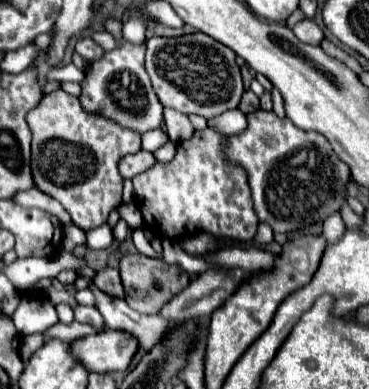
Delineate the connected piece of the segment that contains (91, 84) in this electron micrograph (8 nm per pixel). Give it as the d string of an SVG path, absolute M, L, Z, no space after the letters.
M108 17L104 21L106 31L110 32L120 43L118 48L112 52L106 52L102 60L92 64L92 70L86 74L86 80L82 82L82 96L80 102L84 106L84 110L88 112L96 112L100 116L112 118L122 126L134 128L140 134L158 128L162 124L162 104L154 94L150 76L144 68L144 50L146 43L134 45L122 36L121 20Z

